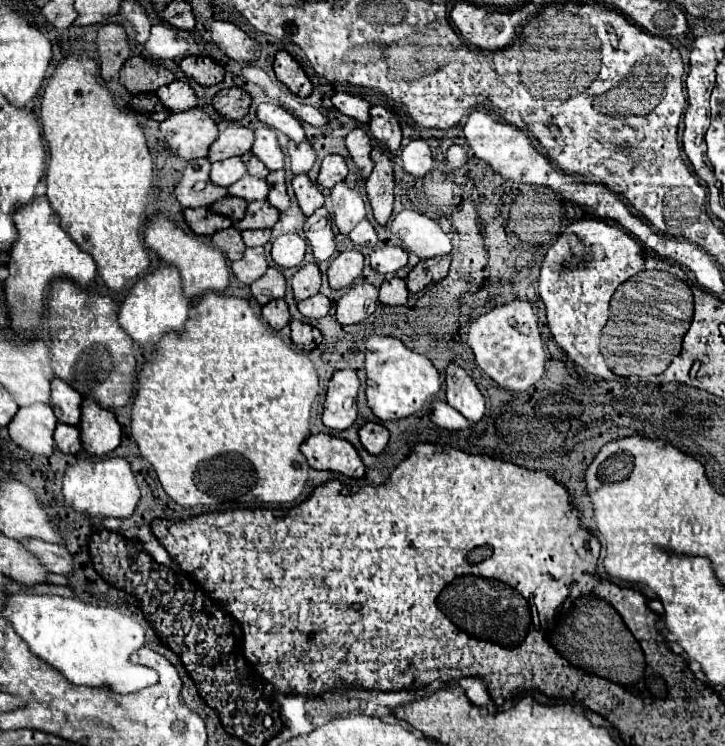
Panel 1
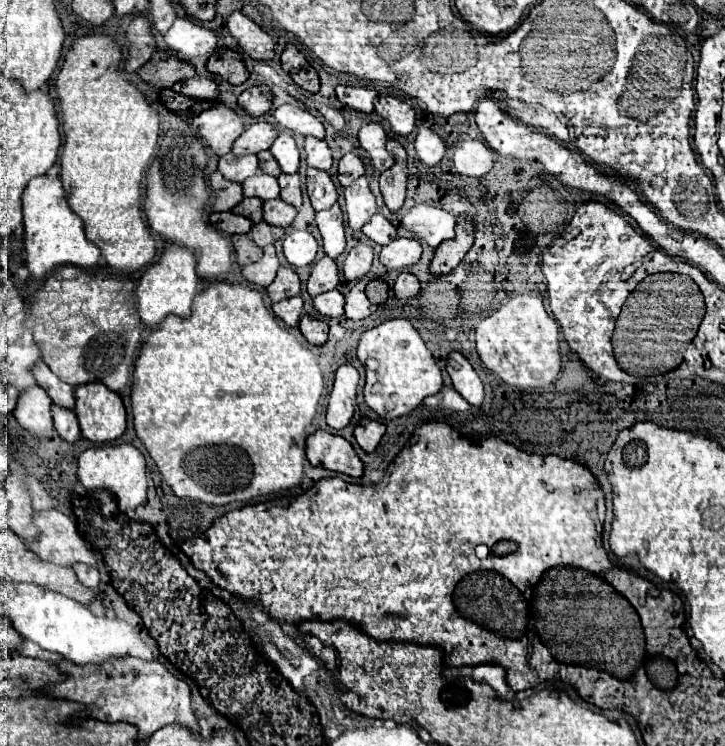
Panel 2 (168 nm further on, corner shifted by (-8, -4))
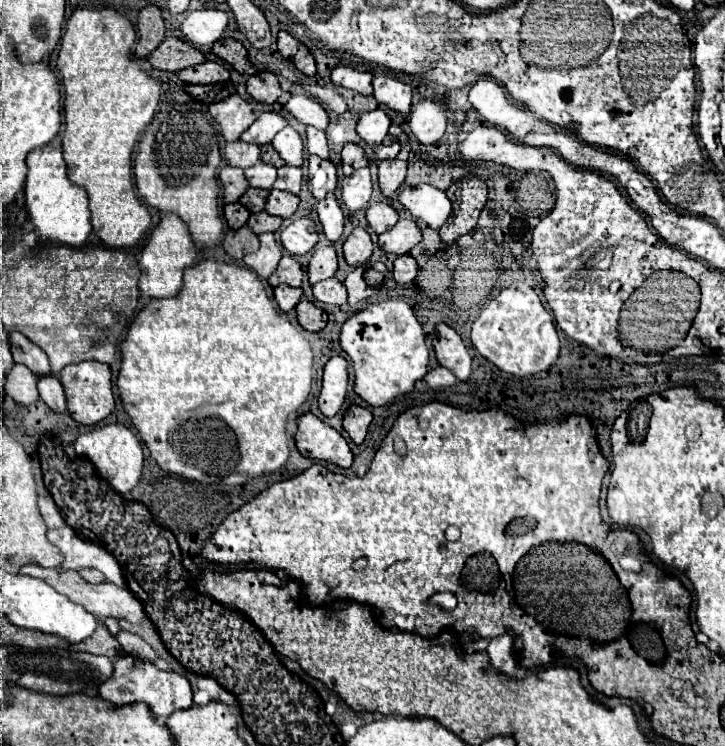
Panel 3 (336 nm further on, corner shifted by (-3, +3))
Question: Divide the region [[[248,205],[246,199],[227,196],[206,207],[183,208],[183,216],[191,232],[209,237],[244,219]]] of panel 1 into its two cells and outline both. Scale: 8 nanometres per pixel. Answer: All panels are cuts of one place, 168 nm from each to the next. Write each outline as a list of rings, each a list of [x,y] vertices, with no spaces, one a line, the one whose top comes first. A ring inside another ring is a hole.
[[[227,196],[214,202],[213,205],[209,205],[209,209],[212,210],[213,213],[218,213],[219,215],[230,218],[232,222],[237,222],[246,216],[248,205],[249,203],[246,199]]]
[[[209,206],[183,208],[183,216],[186,224],[189,225],[188,229],[198,236],[209,237],[218,231],[222,231],[222,229],[233,226],[230,218],[213,213]]]

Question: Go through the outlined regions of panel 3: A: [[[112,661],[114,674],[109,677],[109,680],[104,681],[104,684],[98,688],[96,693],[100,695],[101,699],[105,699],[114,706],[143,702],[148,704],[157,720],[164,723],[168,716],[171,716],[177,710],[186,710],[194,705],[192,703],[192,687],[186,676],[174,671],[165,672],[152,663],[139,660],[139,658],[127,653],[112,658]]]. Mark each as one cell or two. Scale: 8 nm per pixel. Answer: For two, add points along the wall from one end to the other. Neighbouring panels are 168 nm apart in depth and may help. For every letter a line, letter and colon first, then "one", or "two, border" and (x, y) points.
A: one

